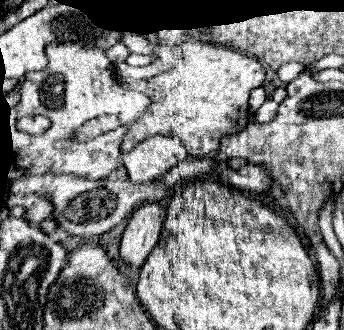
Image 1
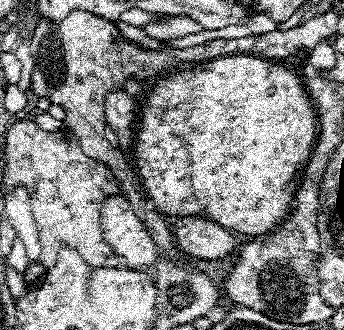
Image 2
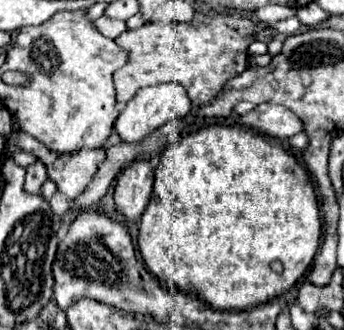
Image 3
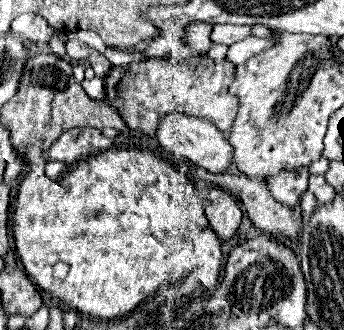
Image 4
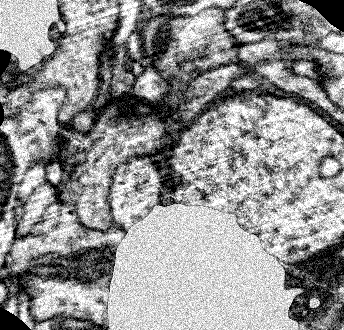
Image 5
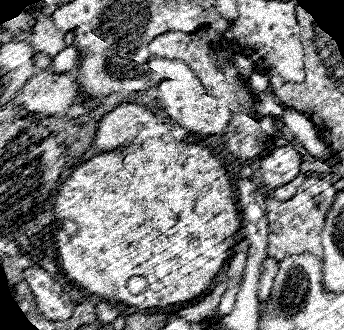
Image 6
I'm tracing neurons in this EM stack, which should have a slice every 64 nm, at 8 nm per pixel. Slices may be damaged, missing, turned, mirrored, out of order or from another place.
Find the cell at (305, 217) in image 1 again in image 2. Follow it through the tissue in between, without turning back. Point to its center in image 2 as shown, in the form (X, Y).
(75, 62)

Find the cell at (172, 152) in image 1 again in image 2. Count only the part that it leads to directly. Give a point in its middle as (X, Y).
(121, 228)

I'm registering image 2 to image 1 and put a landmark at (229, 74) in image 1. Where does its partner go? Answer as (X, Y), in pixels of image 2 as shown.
(21, 151)

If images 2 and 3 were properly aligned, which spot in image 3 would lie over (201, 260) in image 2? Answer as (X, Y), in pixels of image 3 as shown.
(111, 189)

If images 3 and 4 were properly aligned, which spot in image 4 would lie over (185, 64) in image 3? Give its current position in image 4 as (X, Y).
(160, 95)

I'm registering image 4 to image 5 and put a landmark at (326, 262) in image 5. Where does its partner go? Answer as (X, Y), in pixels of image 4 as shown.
(144, 313)

